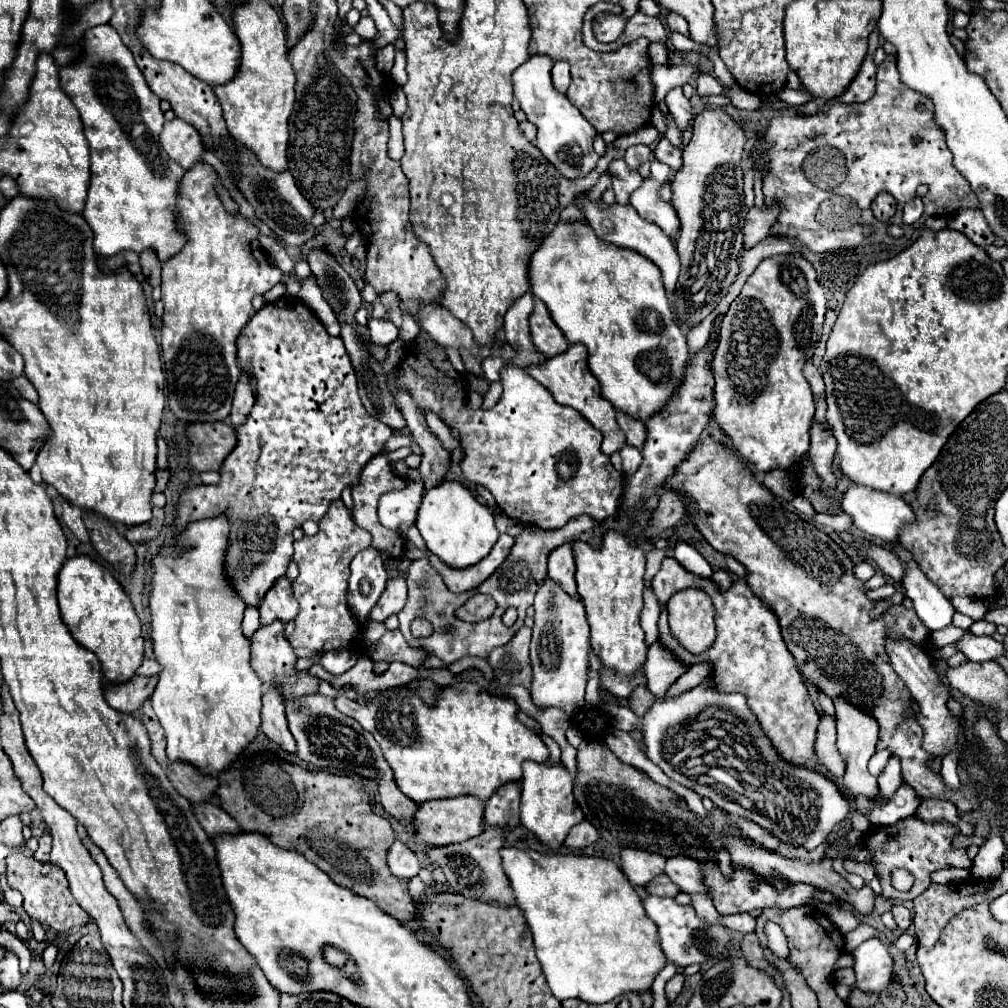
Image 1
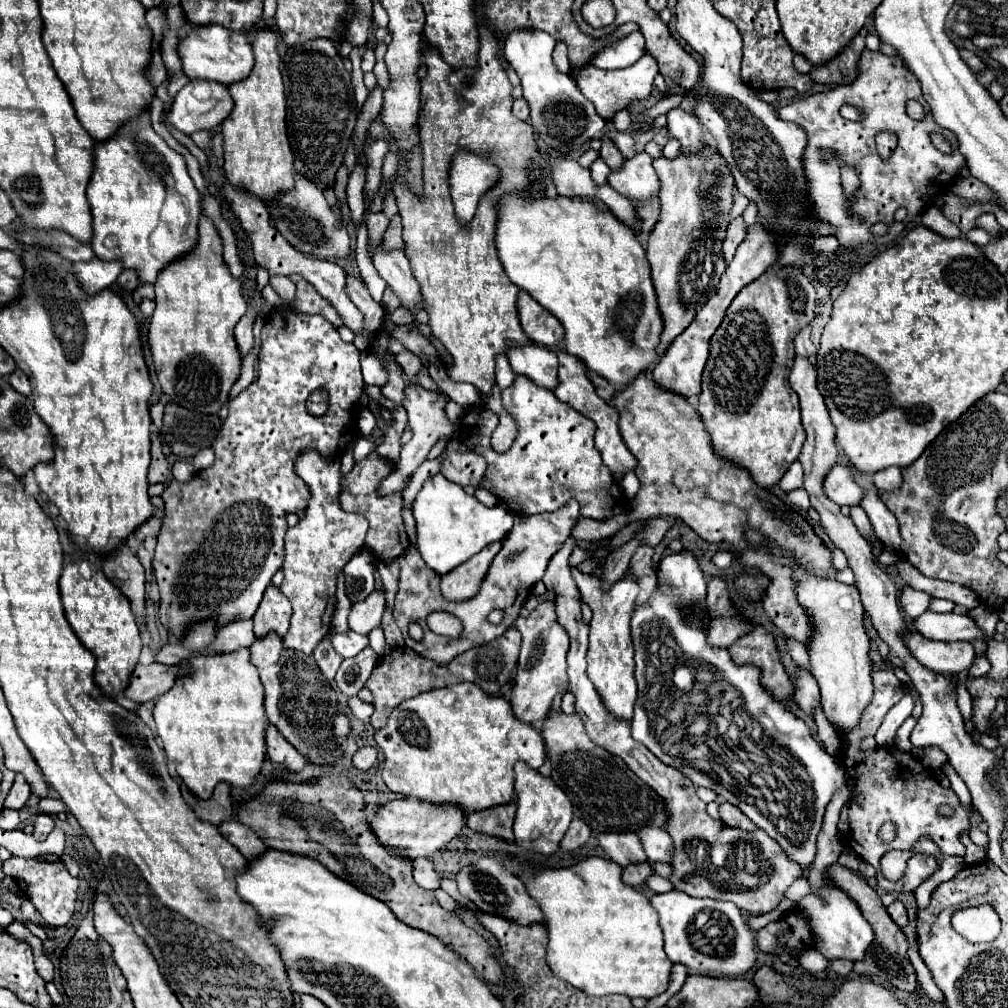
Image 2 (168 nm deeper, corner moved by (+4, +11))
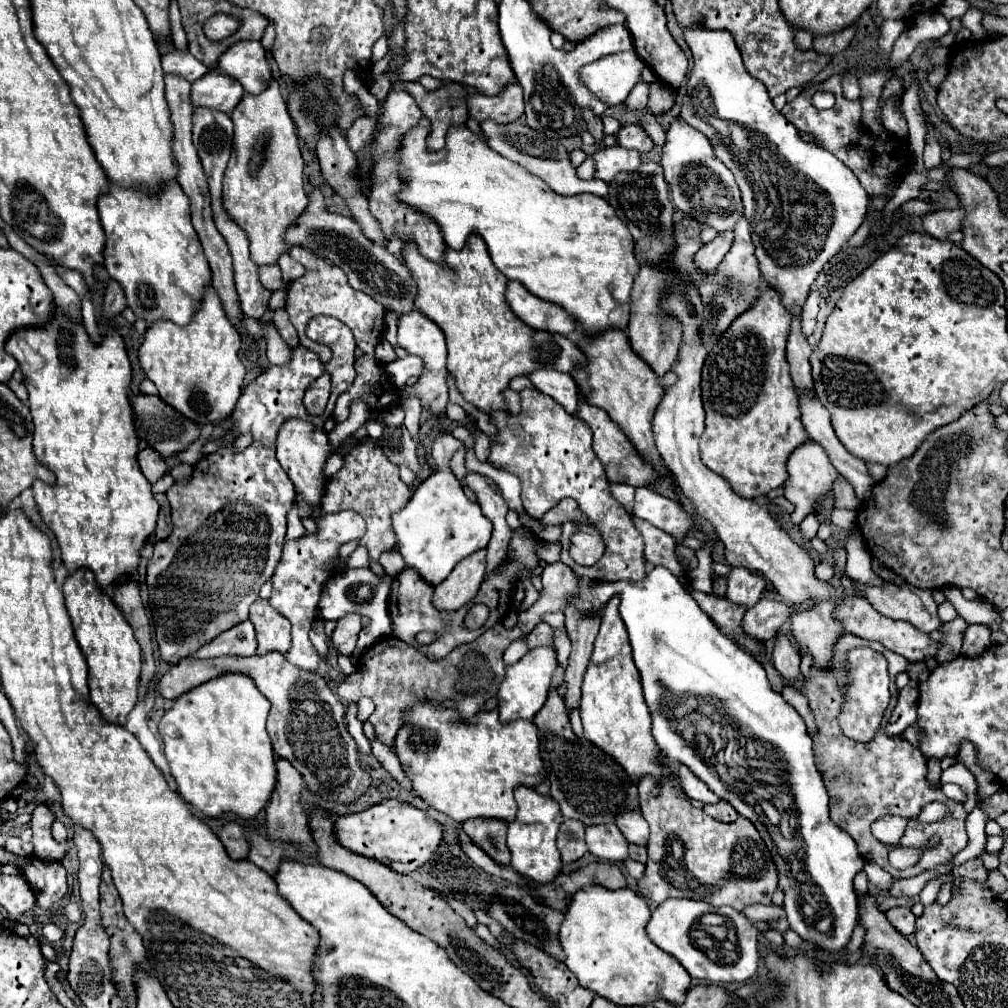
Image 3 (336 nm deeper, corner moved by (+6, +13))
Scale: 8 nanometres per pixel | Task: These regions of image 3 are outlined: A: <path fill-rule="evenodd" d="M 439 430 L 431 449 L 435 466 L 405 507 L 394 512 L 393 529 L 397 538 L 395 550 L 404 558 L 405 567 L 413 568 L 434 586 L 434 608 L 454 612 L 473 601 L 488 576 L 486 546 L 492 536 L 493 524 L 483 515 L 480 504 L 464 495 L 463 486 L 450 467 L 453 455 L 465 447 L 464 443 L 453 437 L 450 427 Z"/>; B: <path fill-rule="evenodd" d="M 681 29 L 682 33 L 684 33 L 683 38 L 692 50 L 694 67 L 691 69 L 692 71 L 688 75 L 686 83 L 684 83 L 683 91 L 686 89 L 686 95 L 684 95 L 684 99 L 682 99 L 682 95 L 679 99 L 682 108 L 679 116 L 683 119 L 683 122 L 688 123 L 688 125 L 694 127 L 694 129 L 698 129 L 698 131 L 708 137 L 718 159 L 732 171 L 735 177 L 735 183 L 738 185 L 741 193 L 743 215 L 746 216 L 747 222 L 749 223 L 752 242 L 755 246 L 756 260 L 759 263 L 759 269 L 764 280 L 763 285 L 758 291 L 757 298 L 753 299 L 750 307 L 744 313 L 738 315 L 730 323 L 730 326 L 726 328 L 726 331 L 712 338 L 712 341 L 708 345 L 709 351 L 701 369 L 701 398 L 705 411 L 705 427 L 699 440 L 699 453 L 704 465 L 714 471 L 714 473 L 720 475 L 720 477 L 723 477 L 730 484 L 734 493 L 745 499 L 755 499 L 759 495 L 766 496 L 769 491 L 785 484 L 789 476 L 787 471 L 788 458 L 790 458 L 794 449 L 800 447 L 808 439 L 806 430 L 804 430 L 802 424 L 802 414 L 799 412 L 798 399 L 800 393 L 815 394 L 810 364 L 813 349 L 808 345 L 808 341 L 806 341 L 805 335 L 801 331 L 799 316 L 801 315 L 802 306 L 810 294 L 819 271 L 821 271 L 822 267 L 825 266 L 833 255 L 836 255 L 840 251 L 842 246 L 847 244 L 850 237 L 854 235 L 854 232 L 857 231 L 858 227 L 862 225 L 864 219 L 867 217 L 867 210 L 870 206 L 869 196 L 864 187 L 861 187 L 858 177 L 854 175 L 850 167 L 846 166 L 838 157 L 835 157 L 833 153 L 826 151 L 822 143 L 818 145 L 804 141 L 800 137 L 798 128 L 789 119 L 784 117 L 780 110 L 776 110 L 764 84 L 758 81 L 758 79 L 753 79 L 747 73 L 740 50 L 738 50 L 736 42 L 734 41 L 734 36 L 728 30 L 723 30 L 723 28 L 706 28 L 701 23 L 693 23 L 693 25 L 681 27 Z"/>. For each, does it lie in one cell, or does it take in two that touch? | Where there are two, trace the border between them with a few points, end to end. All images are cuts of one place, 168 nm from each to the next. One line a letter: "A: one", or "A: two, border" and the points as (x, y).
A: two, border (485, 548), (482, 547), (460, 559), (451, 571), (434, 586)
B: two, border (764, 283), (777, 291), (781, 302), (792, 314), (785, 353), (791, 381), (799, 393)

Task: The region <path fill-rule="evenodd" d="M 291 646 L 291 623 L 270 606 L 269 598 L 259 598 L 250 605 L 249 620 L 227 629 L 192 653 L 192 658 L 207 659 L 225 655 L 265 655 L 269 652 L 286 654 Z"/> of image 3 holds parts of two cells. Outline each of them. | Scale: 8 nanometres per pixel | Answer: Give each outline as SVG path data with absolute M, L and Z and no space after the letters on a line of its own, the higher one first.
M259 598L250 605L249 620L253 623L257 655L269 652L286 654L291 646L291 623L270 606L269 598Z
M246 620L227 629L192 653L192 658L207 659L225 655L250 656L256 654L257 640L253 623Z

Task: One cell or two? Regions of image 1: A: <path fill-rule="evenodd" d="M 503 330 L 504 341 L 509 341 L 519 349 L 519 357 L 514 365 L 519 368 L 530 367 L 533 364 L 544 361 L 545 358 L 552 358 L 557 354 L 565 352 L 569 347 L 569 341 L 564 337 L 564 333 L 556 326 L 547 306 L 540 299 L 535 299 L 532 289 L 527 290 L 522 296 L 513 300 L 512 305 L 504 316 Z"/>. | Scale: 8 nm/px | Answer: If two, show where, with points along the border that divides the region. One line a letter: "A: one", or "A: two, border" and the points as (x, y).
A: two, border (535, 299), (527, 320), (529, 335), (533, 346), (545, 357)

